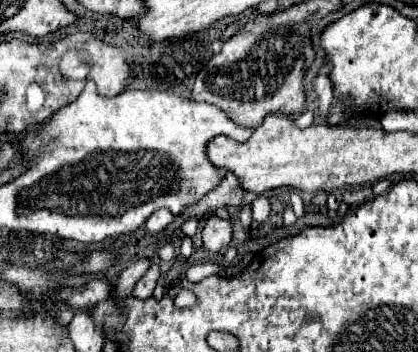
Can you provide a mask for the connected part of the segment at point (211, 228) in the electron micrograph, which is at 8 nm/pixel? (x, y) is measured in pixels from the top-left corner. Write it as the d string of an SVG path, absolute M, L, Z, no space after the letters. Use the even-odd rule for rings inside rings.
M217 215L209 217L203 227L203 245L209 251L225 251L227 245L231 243L233 235L233 221L231 219L221 219Z

